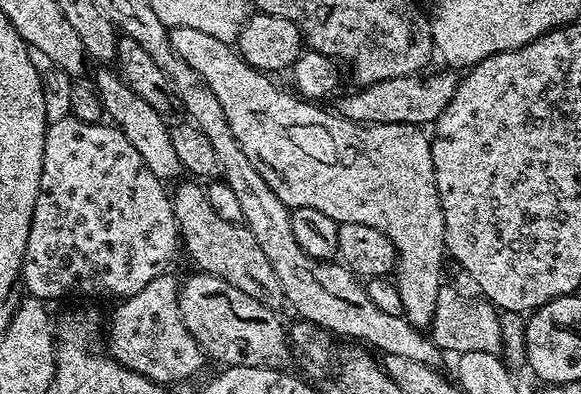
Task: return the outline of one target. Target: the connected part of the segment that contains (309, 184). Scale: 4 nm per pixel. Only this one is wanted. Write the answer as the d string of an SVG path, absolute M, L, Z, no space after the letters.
M171 27L168 31L168 39L174 48L174 52L182 60L202 76L204 83L218 96L218 104L222 104L222 112L226 112L226 124L230 132L234 132L234 140L242 144L242 152L246 152L246 157L250 159L250 164L258 168L258 176L270 184L274 196L282 200L292 210L298 208L318 208L326 216L333 218L337 224L349 222L350 224L367 224L370 228L378 228L394 244L396 249L396 268L394 271L394 285L398 296L401 297L401 308L403 315L407 318L408 323L417 328L428 328L432 325L434 308L438 304L438 292L442 285L440 277L444 274L444 258L446 262L446 251L444 248L444 217L442 216L442 204L438 200L438 184L434 180L434 160L432 159L432 143L429 135L421 127L411 126L410 124L361 124L351 122L350 119L342 117L339 112L332 114L328 110L323 110L323 105L317 104L312 100L305 100L295 93L287 94L284 90L279 90L271 82L269 75L263 70L255 70L249 62L243 58L229 43L218 40L215 36L209 36L206 32L198 32L198 28L178 28Z

